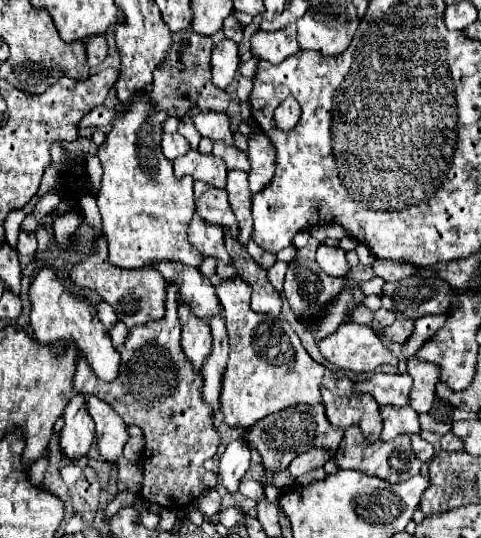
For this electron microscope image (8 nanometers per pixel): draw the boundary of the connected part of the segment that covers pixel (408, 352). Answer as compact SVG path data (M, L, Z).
M432 314L432 316L424 316L424 318L418 318L416 320L416 328L412 332L412 340L404 344L404 358L416 354L416 350L428 340L432 338L432 334L436 334L436 330L440 330L444 326L444 322L448 320L448 314Z

